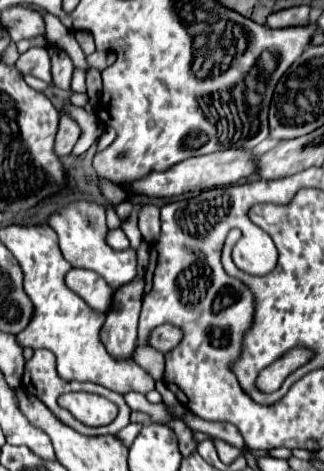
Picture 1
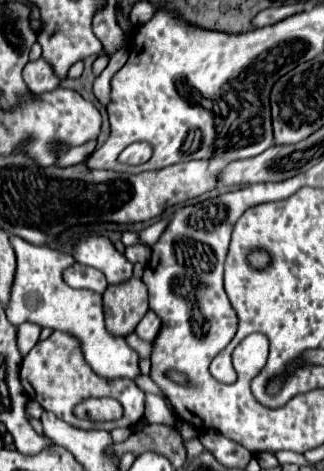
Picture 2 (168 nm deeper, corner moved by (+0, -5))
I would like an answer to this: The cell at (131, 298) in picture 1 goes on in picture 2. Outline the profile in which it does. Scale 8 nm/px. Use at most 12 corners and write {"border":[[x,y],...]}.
{"border":[[135,276],[103,292],[105,326],[131,334],[147,310]]}

